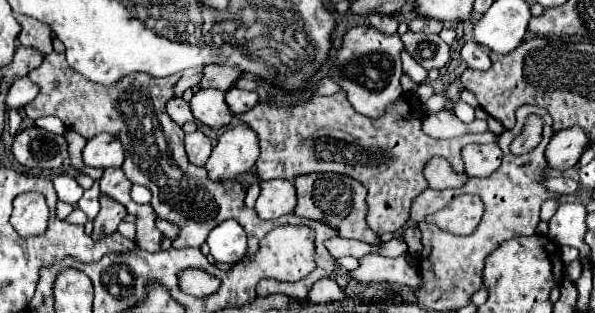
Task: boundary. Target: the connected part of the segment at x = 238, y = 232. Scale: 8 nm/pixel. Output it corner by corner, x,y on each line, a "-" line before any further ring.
225,220
215,226
207,238
207,244
217,262
241,260
247,252
247,236
237,220

